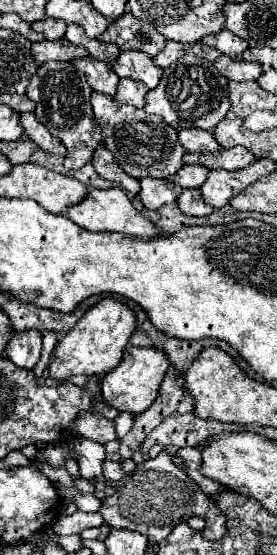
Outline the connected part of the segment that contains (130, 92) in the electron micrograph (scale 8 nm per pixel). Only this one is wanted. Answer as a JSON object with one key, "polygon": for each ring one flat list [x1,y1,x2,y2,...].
{"polygon":[[120,79,118,83,118,93,114,95,116,101,120,103,128,103,128,105,134,105,134,107,144,107,144,97,146,97,146,85,142,85,140,81,134,81,134,79]]}

